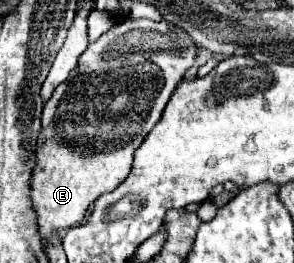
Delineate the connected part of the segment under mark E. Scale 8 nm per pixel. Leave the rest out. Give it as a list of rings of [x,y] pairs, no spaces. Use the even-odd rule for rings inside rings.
[[[124,20],[124,22],[116,22],[106,34],[102,34],[96,42],[90,42],[90,46],[86,48],[86,52],[80,56],[78,66],[74,68],[74,72],[54,90],[52,98],[50,98],[50,106],[46,102],[44,106],[44,114],[42,114],[42,130],[38,134],[38,150],[36,150],[36,164],[32,170],[32,178],[30,178],[30,198],[32,198],[32,206],[34,212],[38,216],[38,236],[42,240],[42,244],[46,244],[48,238],[52,236],[62,236],[66,230],[78,226],[82,222],[82,218],[86,216],[88,206],[102,194],[112,192],[128,174],[132,168],[132,156],[134,150],[142,144],[142,140],[146,138],[146,134],[154,128],[154,124],[160,120],[164,106],[168,104],[176,84],[184,78],[186,70],[194,64],[194,56],[196,56],[196,46],[190,40],[190,36],[186,32],[182,32],[180,28],[172,28],[166,22],[150,22],[150,20]]]

